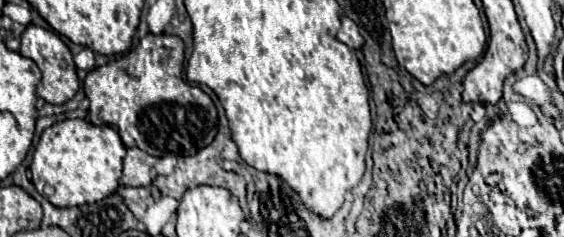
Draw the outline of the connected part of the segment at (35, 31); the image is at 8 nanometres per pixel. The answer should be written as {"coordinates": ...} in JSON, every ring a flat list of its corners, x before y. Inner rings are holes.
{"coordinates":[[34,24,26,26,26,30,22,34,20,54,26,58,32,58,38,64,38,68,42,72,42,82,38,84,38,96,42,96,48,104,64,104,78,92,80,82,76,76,76,64,72,60,68,46,62,42,62,38,56,36,56,32,46,30,42,26,34,26]]}

